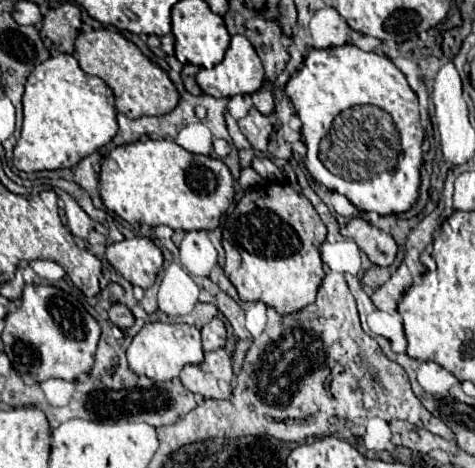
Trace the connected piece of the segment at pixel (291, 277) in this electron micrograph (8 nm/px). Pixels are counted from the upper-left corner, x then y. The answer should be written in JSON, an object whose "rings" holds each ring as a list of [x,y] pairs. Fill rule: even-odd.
{"rings":[[[266,183],[254,191],[248,191],[238,201],[236,209],[222,221],[222,245],[226,251],[224,273],[238,289],[242,301],[262,301],[268,307],[274,307],[280,315],[298,313],[316,299],[318,287],[324,281],[324,269],[318,251],[324,237],[326,225],[302,193],[294,191],[288,183]]]}

